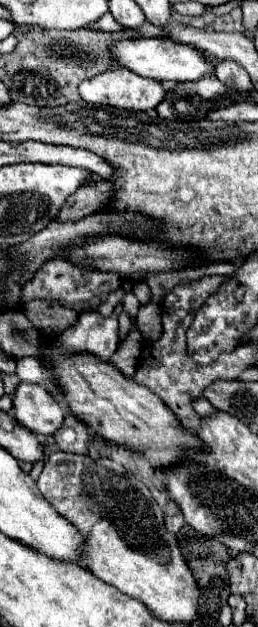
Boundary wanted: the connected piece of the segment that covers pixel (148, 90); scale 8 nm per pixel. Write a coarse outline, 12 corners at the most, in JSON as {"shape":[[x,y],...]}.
{"shape":[[131,70],[103,72],[81,98],[151,110],[167,96],[159,80]]}

